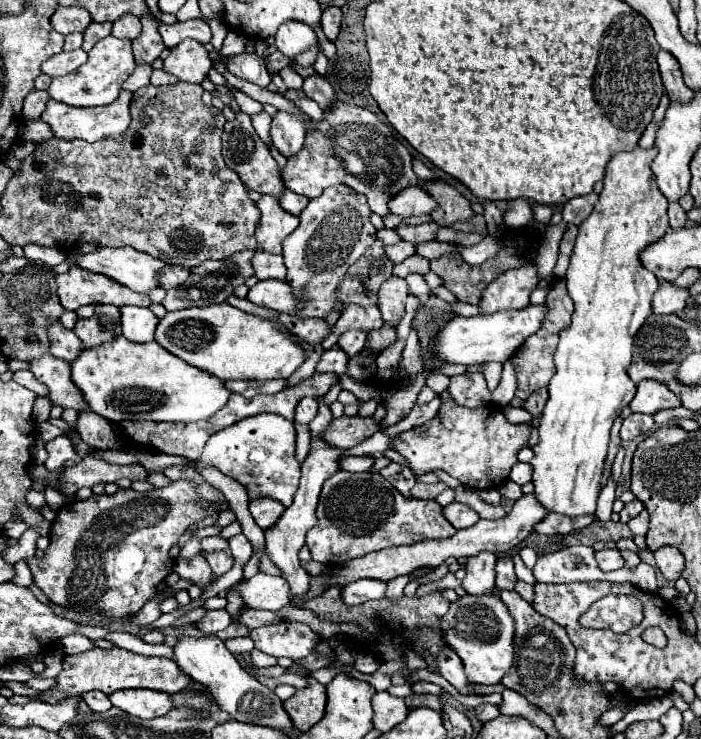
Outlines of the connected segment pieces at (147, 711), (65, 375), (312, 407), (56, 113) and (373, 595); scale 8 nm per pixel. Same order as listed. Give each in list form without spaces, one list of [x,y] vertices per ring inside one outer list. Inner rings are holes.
[[[117,690],[109,696],[113,706],[121,708],[123,712],[129,712],[131,716],[149,720],[157,716],[165,716],[173,708],[173,700],[165,692],[153,692],[153,690]]]
[[[43,356],[41,360],[33,360],[31,368],[37,380],[41,380],[51,396],[49,400],[61,408],[73,408],[73,410],[89,410],[89,404],[83,398],[83,392],[77,388],[77,384],[71,378],[71,364],[65,360],[57,360],[55,356]]]
[[[301,400],[301,404],[297,404],[295,422],[303,424],[303,426],[309,426],[311,420],[317,416],[317,410],[319,410],[317,400]]]
[[[121,90],[119,98],[113,104],[95,106],[95,108],[69,108],[65,104],[57,104],[55,100],[49,100],[47,110],[41,114],[41,120],[51,126],[53,134],[57,138],[65,138],[65,140],[81,138],[85,142],[97,142],[103,138],[113,138],[113,140],[121,142],[125,138],[125,132],[131,126],[131,98],[133,98],[133,92]]]
[[[361,578],[361,580],[355,580],[351,584],[345,584],[343,590],[341,590],[341,598],[349,606],[359,606],[359,604],[363,604],[367,600],[385,598],[385,590],[387,590],[387,582]]]

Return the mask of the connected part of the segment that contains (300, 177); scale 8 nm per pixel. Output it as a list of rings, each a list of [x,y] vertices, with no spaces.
[[[339,102],[335,112],[325,112],[325,120],[315,124],[319,130],[307,132],[305,148],[301,148],[297,160],[289,160],[283,170],[283,182],[293,192],[315,198],[327,186],[347,184],[367,196],[369,208],[375,214],[389,216],[389,200],[403,188],[419,184],[411,164],[413,158],[401,144],[401,136],[379,122],[373,112]]]

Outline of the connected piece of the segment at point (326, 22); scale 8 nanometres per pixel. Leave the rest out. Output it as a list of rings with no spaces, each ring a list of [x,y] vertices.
[[[337,6],[325,8],[323,16],[321,16],[321,28],[331,42],[337,38],[339,26],[341,26],[341,8],[337,8]]]

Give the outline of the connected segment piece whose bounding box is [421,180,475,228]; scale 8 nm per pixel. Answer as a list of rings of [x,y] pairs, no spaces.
[[[435,180],[435,182],[423,182],[423,188],[427,188],[429,194],[435,196],[437,200],[437,210],[433,210],[431,218],[439,224],[439,226],[453,226],[455,222],[463,222],[463,220],[471,220],[475,216],[475,212],[471,210],[471,202],[459,194],[451,184],[443,182],[443,180]]]

